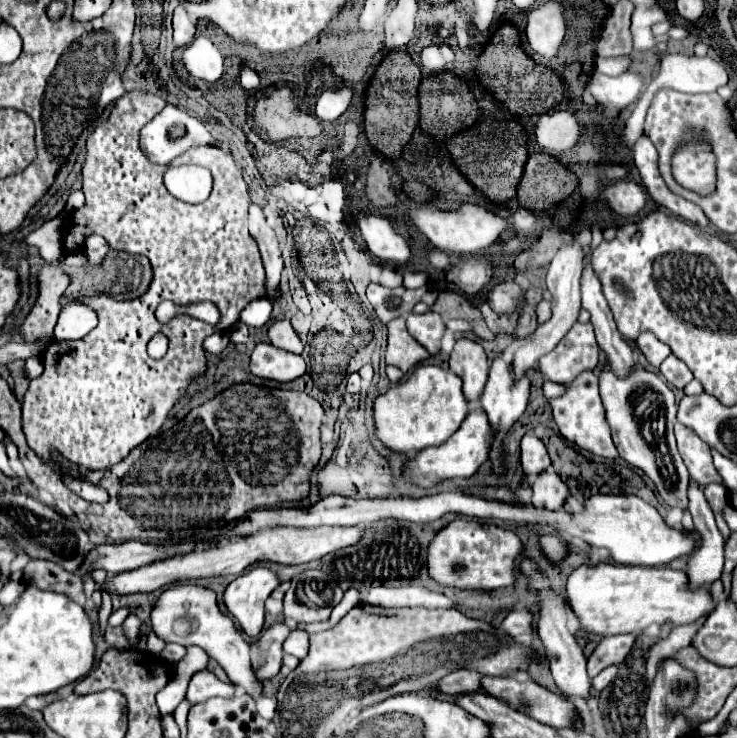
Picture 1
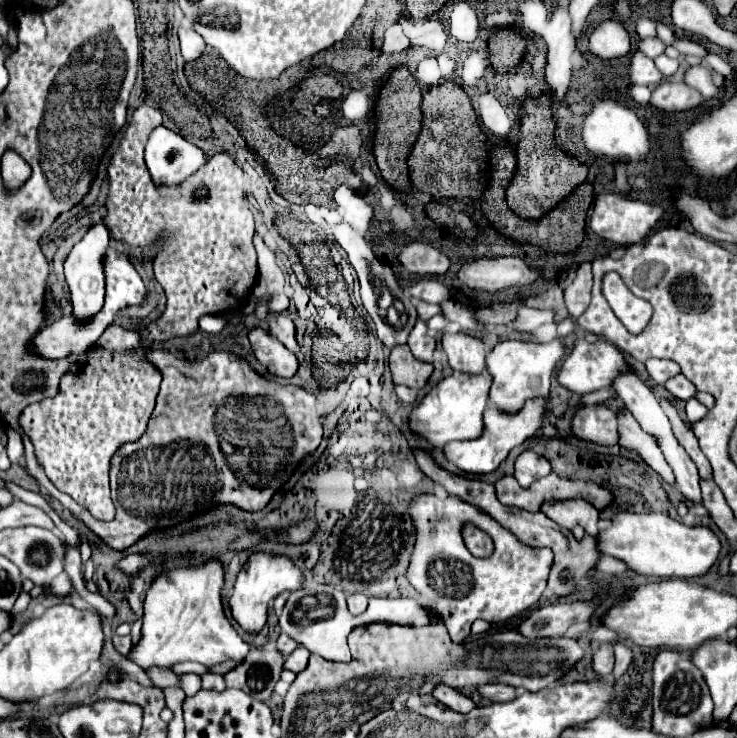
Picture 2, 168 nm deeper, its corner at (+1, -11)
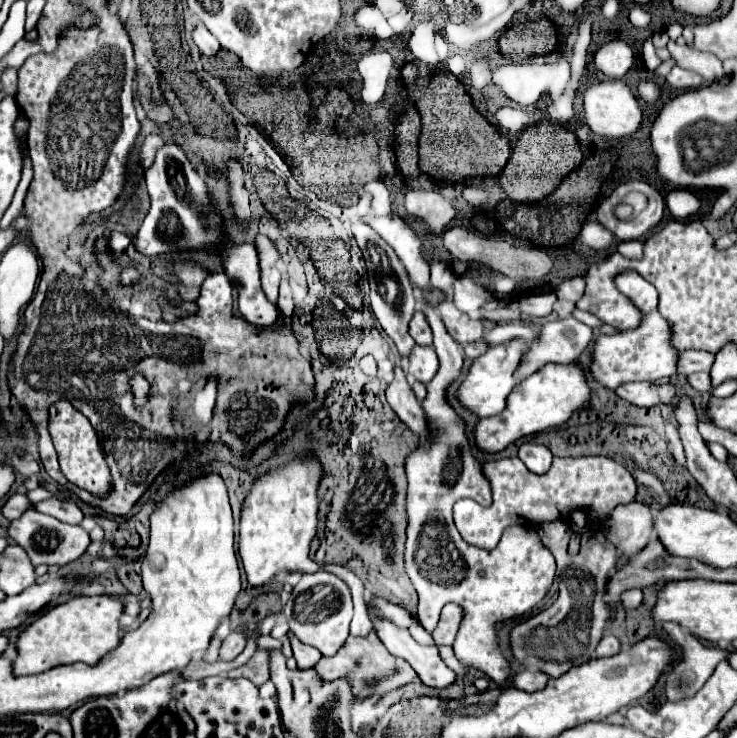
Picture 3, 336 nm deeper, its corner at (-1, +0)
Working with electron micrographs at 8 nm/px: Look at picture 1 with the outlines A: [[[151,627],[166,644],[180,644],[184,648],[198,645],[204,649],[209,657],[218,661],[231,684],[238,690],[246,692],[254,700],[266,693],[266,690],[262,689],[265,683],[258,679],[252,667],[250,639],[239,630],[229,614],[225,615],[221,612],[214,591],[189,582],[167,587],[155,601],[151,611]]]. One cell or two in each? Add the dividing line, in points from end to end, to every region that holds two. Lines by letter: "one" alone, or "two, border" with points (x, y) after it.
A: one

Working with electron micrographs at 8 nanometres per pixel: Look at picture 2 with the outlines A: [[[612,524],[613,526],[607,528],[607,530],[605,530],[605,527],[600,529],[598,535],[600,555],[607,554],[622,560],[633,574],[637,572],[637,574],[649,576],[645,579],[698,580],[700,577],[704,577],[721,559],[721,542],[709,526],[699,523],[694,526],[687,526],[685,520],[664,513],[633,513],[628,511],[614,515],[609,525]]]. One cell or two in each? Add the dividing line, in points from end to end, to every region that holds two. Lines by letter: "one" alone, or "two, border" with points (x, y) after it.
A: one

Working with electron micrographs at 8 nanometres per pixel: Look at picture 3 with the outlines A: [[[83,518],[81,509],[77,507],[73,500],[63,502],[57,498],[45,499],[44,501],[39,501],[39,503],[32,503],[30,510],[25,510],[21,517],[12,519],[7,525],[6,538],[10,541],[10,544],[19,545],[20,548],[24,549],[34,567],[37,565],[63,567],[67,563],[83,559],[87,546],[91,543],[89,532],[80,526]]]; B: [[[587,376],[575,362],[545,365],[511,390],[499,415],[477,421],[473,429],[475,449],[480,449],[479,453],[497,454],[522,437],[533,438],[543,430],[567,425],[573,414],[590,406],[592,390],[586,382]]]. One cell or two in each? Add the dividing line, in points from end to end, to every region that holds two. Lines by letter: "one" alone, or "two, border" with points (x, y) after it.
A: two, border (30, 510), (44, 512), (61, 521), (79, 525)
B: one

